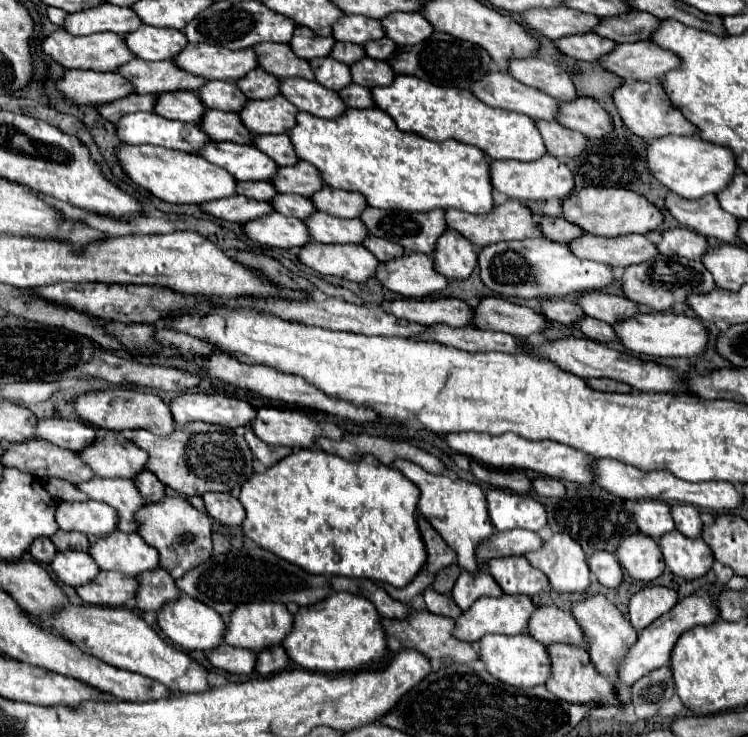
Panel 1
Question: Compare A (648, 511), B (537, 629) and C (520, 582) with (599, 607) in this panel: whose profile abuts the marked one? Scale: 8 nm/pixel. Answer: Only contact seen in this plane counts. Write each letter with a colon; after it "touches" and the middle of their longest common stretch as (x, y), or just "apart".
A: apart
B: touches (579, 627)
C: apart

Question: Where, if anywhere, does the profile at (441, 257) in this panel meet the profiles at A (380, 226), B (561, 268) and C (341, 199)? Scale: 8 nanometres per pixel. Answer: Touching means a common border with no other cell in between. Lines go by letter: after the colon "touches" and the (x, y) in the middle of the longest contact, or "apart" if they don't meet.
A: touches (436, 240)
B: touches (477, 259)
C: apart

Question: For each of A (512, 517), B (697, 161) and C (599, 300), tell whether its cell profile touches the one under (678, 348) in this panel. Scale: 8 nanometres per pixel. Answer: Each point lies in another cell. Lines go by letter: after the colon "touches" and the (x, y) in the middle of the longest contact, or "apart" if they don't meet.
A: apart
B: apart
C: touches (625, 319)

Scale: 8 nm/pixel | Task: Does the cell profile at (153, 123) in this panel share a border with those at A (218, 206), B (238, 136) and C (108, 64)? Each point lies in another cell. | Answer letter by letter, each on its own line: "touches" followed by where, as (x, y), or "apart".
A: apart
B: touches (204, 132)
C: apart

